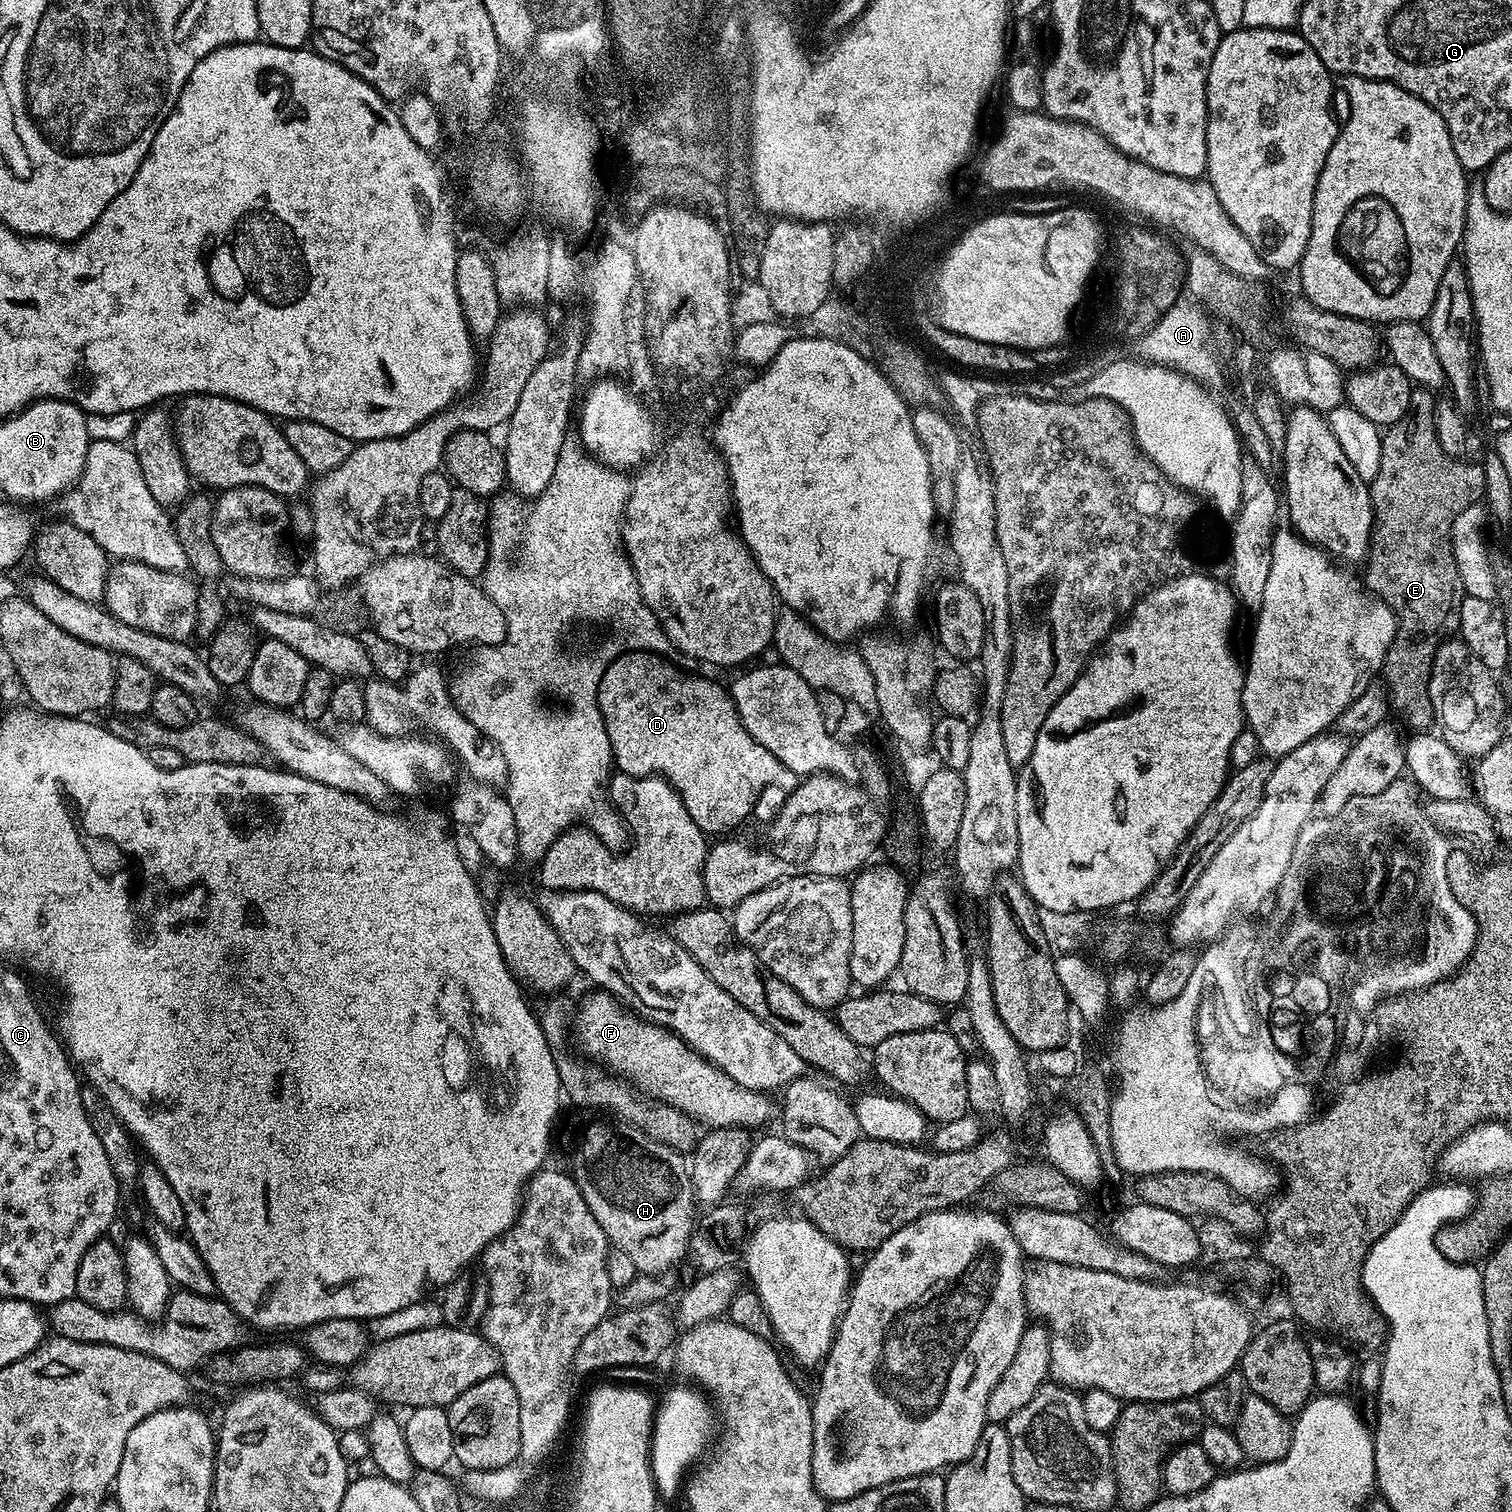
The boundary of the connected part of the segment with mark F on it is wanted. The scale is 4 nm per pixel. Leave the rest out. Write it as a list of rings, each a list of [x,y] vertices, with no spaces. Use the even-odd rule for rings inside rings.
[[[592,990],[577,1005],[572,1034],[585,1057],[590,1056],[612,1070],[613,1075],[627,1079],[649,1099],[691,1116],[701,1126],[709,1129],[747,1126],[755,1130],[767,1122],[772,1112],[765,1093],[734,1082],[730,1074],[693,1050],[679,1035],[637,1016],[606,991]]]

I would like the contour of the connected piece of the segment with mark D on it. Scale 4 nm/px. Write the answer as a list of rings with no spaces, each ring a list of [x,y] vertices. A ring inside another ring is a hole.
[[[627,650],[621,651],[606,666],[606,670],[602,674],[602,678],[598,682],[598,706],[600,713],[604,719],[606,726],[606,734],[610,738],[610,746],[612,747],[612,758],[615,767],[619,769],[625,776],[633,778],[643,778],[645,776],[659,776],[660,779],[668,781],[668,785],[679,794],[682,802],[686,806],[686,810],[690,814],[690,818],[694,818],[694,822],[698,822],[698,826],[705,834],[711,832],[724,832],[727,828],[736,828],[752,811],[756,808],[756,803],[760,800],[760,795],[767,790],[771,784],[780,784],[781,793],[787,794],[795,790],[798,778],[786,766],[782,766],[782,762],[778,762],[778,758],[774,758],[774,754],[770,754],[770,750],[766,750],[766,746],[762,746],[754,738],[750,738],[750,734],[746,730],[746,726],[742,726],[742,718],[736,709],[736,703],[732,701],[731,691],[727,687],[724,688],[720,684],[715,684],[712,680],[707,680],[704,676],[687,676],[680,668],[675,668],[663,655],[657,654],[651,650]]]

